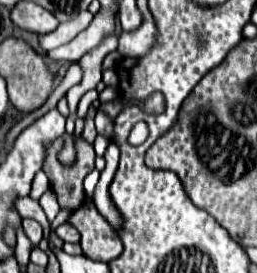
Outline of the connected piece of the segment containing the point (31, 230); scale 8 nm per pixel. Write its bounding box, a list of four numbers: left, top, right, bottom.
[23,218,43,246]

